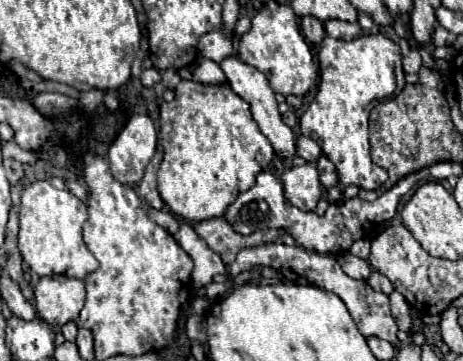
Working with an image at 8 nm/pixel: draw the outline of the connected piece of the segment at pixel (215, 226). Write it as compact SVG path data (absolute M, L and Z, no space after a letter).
M212 217L206 221L194 223L194 231L208 243L208 247L222 257L226 265L230 265L236 259L236 253L246 247L256 247L274 241L280 237L284 231L256 231L252 235L240 235L236 233L224 217Z

